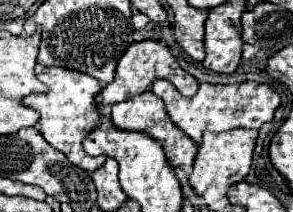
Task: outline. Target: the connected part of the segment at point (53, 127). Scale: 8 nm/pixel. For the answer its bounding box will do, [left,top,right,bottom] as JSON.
[24,65,106,171]

